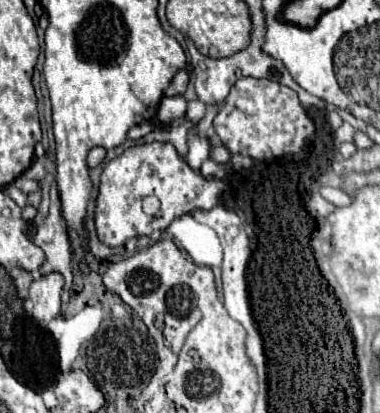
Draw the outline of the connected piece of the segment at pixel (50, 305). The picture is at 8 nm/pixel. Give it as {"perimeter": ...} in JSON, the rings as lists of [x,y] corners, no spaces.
{"perimeter":[[[50,273],[38,281],[32,281],[30,285],[30,301],[34,303],[32,307],[32,317],[40,323],[46,323],[54,319],[60,313],[60,291],[62,291],[62,277],[58,273]]]}

